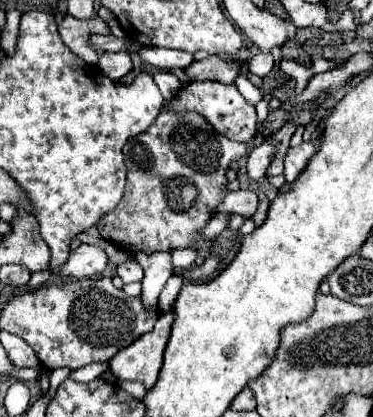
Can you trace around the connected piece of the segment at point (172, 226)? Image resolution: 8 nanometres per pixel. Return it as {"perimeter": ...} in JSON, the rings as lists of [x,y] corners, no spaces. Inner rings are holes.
{"perimeter":[[[163,106],[151,128],[123,146],[127,186],[117,208],[99,220],[101,236],[133,254],[175,248],[207,252],[213,240],[203,240],[201,230],[215,214],[219,200],[229,192],[225,176],[229,164],[243,158],[245,152],[245,144],[217,134],[197,112],[175,112]]]}

